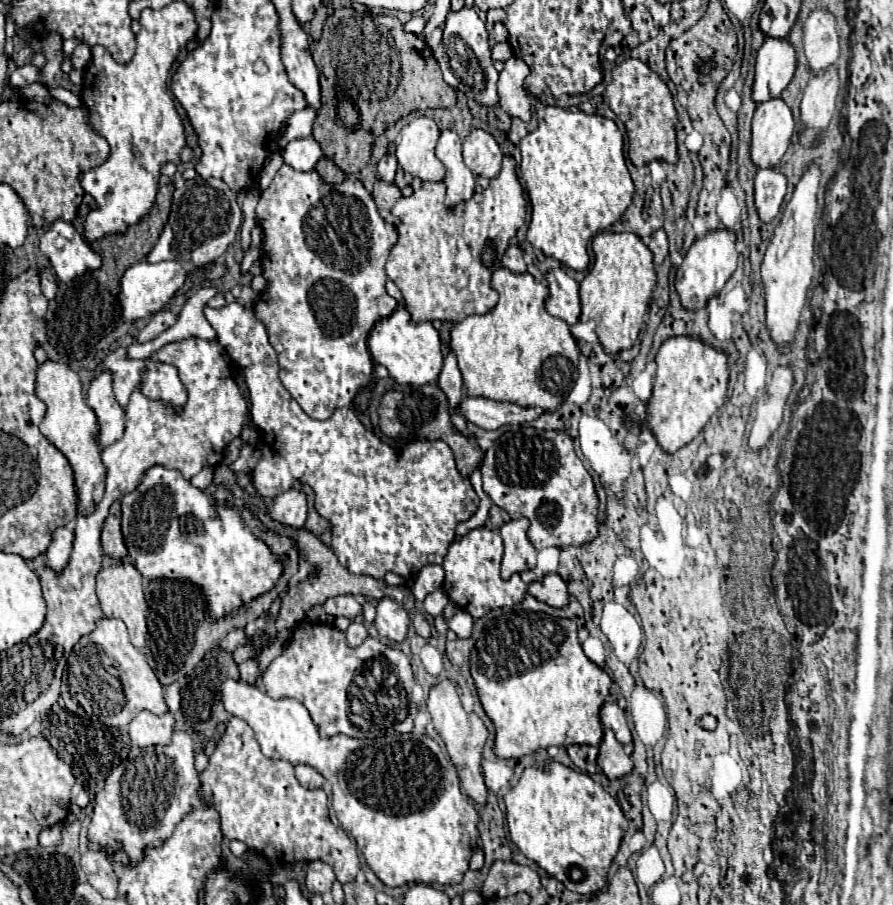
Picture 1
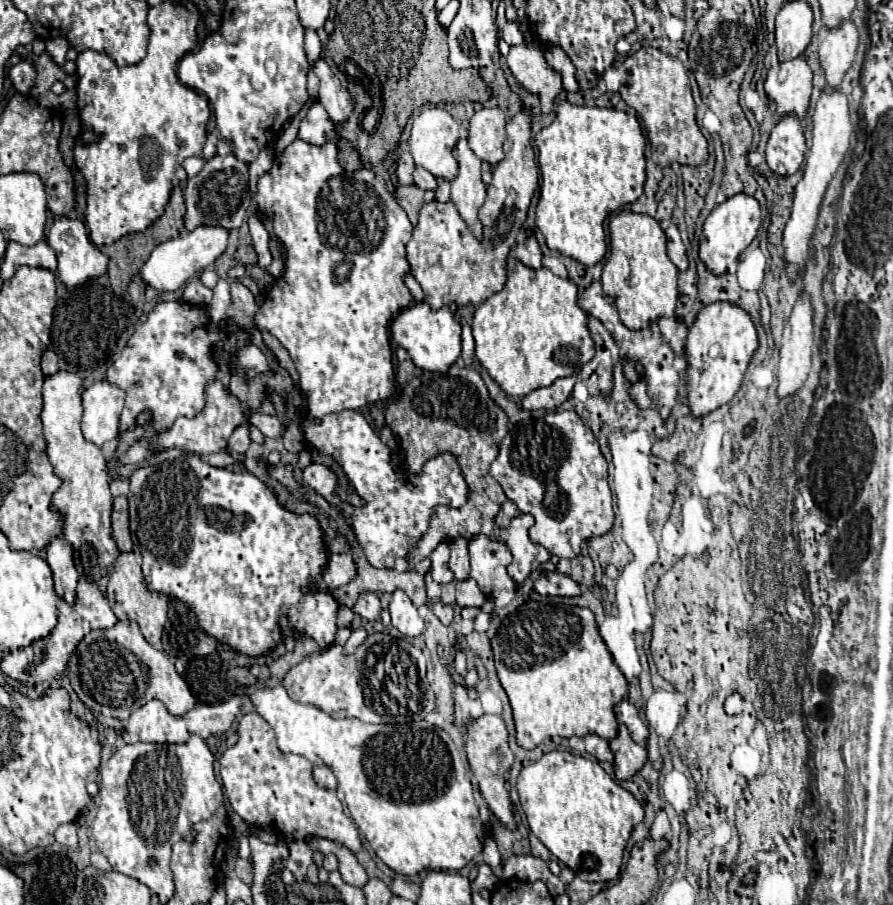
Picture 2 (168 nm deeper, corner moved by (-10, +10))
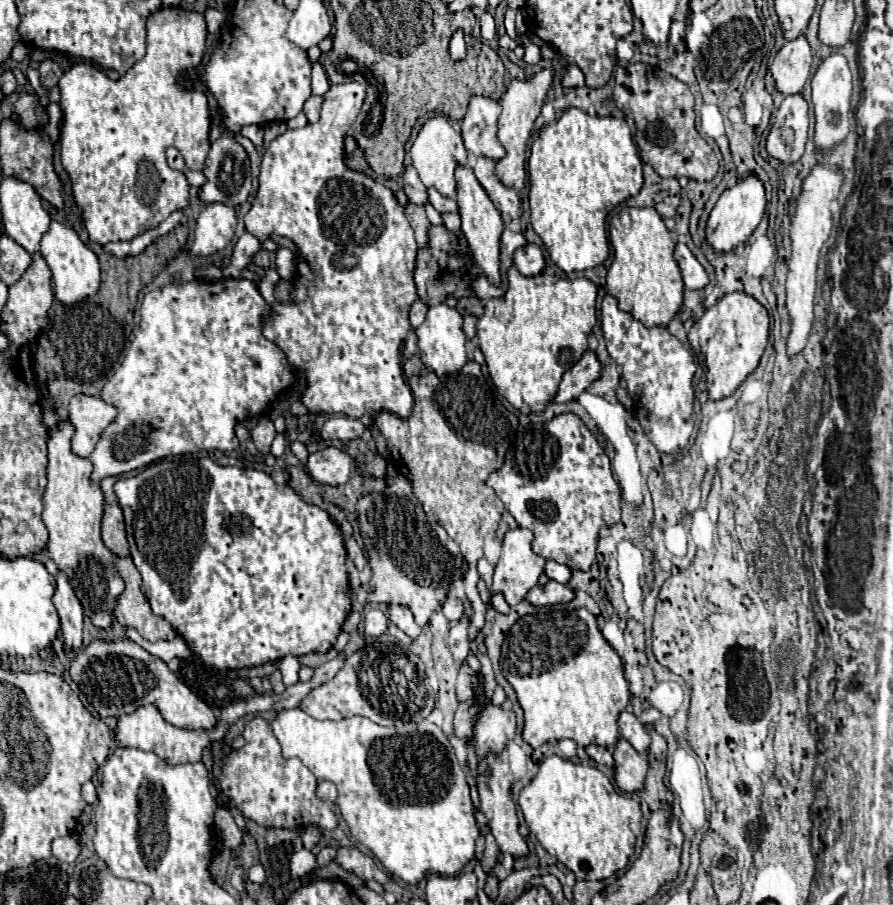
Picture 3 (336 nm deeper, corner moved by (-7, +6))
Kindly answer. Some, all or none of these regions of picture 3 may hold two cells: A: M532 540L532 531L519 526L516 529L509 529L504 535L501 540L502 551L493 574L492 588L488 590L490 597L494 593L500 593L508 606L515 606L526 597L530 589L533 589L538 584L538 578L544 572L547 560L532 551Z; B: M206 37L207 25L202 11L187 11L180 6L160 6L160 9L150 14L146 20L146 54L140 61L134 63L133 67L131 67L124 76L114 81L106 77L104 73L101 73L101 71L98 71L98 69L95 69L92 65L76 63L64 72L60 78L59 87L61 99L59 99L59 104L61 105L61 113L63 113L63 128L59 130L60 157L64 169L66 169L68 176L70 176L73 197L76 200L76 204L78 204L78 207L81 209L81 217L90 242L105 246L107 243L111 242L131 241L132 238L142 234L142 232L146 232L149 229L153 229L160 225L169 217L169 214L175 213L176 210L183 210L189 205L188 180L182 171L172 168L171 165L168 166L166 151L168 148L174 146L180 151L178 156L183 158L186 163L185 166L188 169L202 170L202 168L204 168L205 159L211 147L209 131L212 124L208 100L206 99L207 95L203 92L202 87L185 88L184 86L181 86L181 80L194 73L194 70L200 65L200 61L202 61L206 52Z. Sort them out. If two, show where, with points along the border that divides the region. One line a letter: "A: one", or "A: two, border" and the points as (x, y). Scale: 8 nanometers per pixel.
A: one
B: one

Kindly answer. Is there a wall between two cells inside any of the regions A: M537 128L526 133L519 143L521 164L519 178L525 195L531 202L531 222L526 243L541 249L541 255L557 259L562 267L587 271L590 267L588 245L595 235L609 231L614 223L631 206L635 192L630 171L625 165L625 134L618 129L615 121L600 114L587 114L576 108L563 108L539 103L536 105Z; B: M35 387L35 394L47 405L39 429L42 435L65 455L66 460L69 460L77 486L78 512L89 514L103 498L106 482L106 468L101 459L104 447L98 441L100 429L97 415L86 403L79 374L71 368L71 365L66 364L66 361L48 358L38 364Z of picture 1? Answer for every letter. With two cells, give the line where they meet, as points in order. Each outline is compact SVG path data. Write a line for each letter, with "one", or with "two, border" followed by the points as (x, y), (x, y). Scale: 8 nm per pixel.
A: one
B: one

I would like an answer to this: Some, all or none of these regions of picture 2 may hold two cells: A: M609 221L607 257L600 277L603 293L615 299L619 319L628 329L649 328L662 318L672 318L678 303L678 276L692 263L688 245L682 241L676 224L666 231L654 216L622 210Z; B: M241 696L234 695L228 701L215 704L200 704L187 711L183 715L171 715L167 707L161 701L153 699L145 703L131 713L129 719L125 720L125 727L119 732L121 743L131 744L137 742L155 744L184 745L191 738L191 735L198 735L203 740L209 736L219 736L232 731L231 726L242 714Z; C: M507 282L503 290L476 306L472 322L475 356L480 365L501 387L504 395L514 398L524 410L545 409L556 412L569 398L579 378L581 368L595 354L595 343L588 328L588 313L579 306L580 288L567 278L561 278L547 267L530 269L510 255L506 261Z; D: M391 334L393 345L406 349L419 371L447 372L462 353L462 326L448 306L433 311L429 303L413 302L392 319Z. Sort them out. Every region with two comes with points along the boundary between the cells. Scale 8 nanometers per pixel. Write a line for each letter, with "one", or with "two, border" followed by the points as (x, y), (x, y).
A: two, border (665, 231), (667, 256), (679, 272)
B: one
C: two, border (578, 373), (574, 372), (559, 377), (548, 386), (535, 388), (517, 400)
D: one

